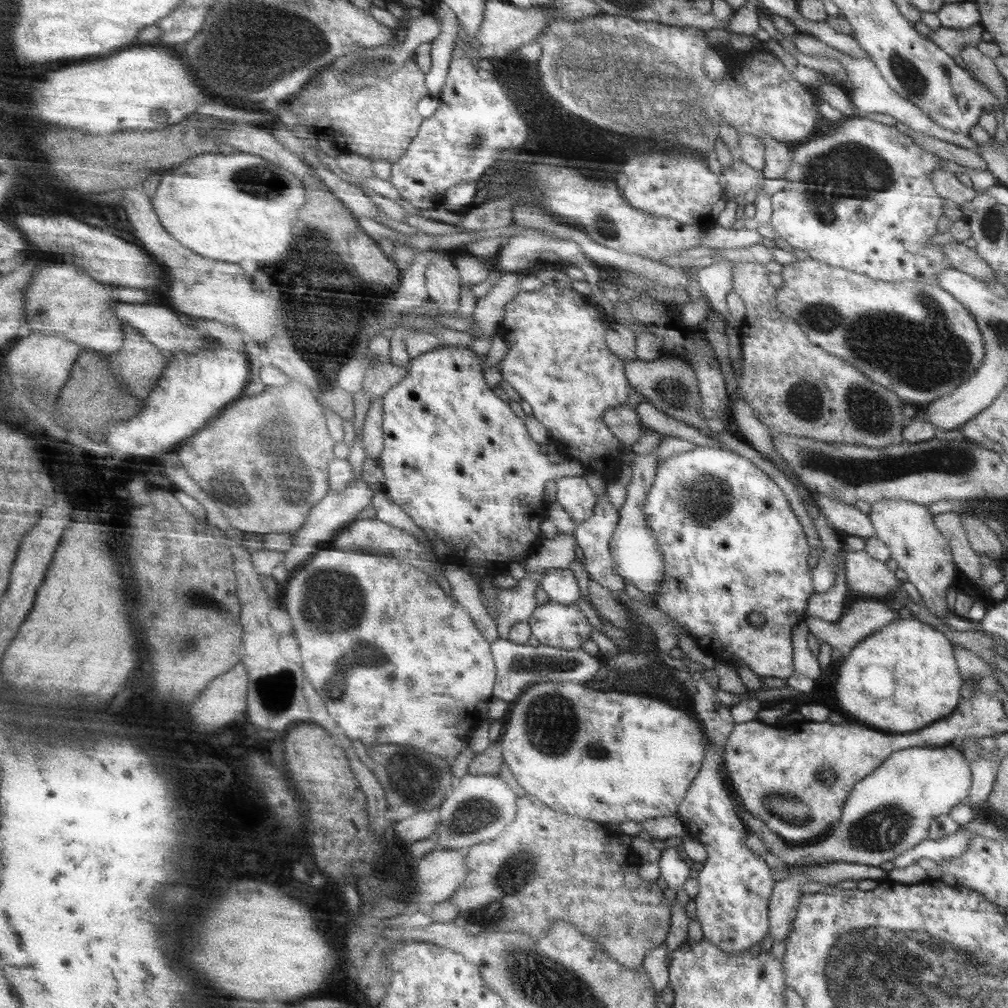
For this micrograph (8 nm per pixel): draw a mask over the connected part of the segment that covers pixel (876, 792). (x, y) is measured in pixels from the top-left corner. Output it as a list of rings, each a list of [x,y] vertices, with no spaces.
[[[957,743],[944,745],[943,747],[914,746],[900,752],[894,752],[886,762],[883,762],[872,774],[856,783],[854,790],[850,792],[843,806],[842,818],[826,835],[808,842],[810,846],[786,846],[772,828],[768,827],[759,818],[756,818],[747,808],[741,805],[740,799],[732,791],[731,797],[738,816],[747,826],[750,835],[759,836],[769,848],[769,853],[776,854],[776,861],[784,861],[789,864],[814,861],[824,862],[849,862],[856,864],[878,865],[885,860],[893,860],[913,846],[928,839],[929,826],[932,821],[942,813],[949,812],[961,802],[969,802],[972,777],[975,775],[973,765],[966,760],[963,751]]]

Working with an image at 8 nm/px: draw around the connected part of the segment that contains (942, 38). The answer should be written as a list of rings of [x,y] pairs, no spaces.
[[[981,23],[968,28],[950,28],[940,27],[940,29],[931,32],[929,38],[936,43],[943,52],[950,57],[959,56],[966,46],[977,46],[982,42],[982,32],[984,28]]]

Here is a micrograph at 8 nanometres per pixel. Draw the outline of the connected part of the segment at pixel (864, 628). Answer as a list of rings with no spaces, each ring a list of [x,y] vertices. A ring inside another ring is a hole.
[[[857,598],[855,602],[849,605],[842,615],[842,618],[838,622],[828,622],[822,620],[822,618],[816,618],[811,616],[806,619],[809,626],[809,632],[811,632],[821,643],[827,642],[831,648],[838,648],[845,656],[850,654],[850,651],[860,640],[864,640],[866,636],[870,636],[872,632],[880,630],[885,624],[888,624],[891,620],[900,618],[898,611],[890,609],[884,603],[877,599],[870,598]]]

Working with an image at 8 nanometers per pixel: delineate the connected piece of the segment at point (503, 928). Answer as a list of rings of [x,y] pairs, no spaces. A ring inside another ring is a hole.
[[[526,794],[519,800],[519,819],[510,825],[510,828],[496,840],[480,843],[470,847],[467,850],[467,859],[471,866],[470,877],[468,881],[462,884],[462,889],[452,898],[452,902],[458,907],[462,906],[462,916],[460,916],[460,924],[466,928],[482,928],[482,934],[490,932],[490,930],[500,930],[500,932],[525,932],[537,938],[544,938],[551,931],[551,928],[557,923],[557,920],[564,920],[568,924],[573,924],[581,929],[588,936],[592,936],[598,944],[607,950],[618,964],[624,965],[626,968],[640,968],[643,966],[644,959],[650,950],[656,950],[666,940],[671,924],[671,909],[668,906],[668,900],[663,894],[662,888],[657,883],[646,883],[640,877],[639,868],[643,865],[640,857],[627,844],[621,841],[620,834],[609,829],[606,825],[586,820],[579,816],[572,816],[565,812],[560,812],[556,808],[552,808],[537,796]]]

